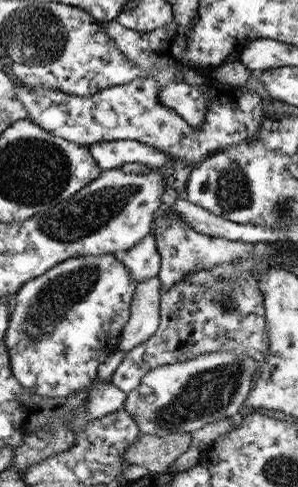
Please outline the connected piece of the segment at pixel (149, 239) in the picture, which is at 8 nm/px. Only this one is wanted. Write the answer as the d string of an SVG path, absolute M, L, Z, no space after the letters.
M154 233L139 240L137 245L129 250L119 250L116 256L127 266L131 278L137 284L141 280L157 276L161 269L161 252L157 250L157 239Z

